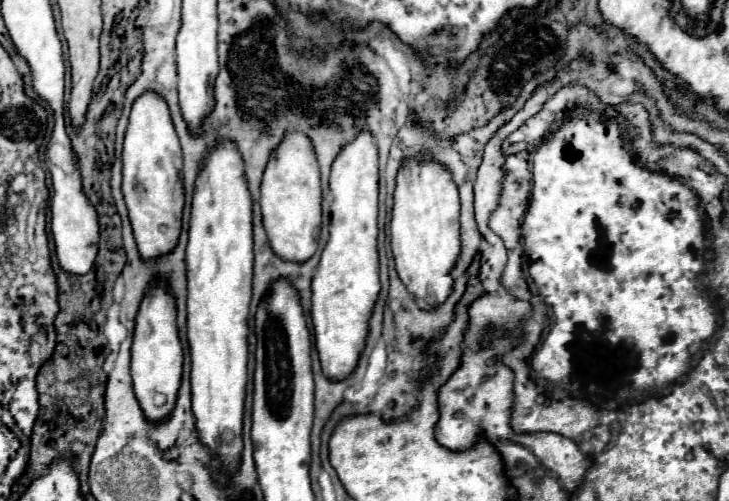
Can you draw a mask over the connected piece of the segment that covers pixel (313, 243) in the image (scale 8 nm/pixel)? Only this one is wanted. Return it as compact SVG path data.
M287 131L279 149L271 153L261 183L261 211L263 225L271 249L281 259L307 261L319 245L321 231L321 173L311 149L311 139L301 131Z

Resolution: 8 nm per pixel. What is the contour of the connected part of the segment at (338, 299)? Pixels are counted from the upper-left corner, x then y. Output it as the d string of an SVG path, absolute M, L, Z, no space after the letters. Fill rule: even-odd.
M359 133L343 145L331 167L331 225L329 241L313 277L311 319L315 329L315 347L321 357L323 373L333 379L345 379L355 371L367 339L367 321L379 295L379 257L377 257L377 149L371 133Z

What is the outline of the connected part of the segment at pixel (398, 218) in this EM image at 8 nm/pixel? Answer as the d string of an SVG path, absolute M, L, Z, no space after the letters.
M429 149L407 157L397 173L395 205L391 213L391 249L395 267L421 307L437 307L451 293L449 271L461 251L459 243L459 191L451 171L433 159Z

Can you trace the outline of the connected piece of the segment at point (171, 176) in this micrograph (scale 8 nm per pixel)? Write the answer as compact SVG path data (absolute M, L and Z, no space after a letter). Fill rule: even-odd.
M149 89L139 95L131 107L123 145L123 195L143 259L155 259L171 251L177 243L185 203L181 167L181 145L167 101L163 101L163 95Z

